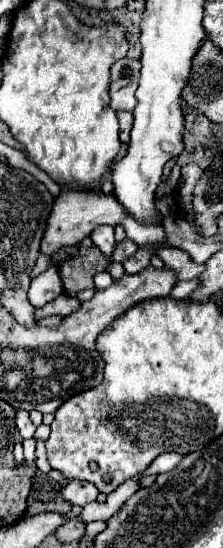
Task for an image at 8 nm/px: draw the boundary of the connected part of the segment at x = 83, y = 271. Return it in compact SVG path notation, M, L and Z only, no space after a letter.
M85 238L81 242L81 252L75 258L69 258L59 264L61 280L65 286L65 292L69 296L75 296L77 292L93 286L93 276L97 272L103 272L105 266L111 262L93 242L91 238Z

